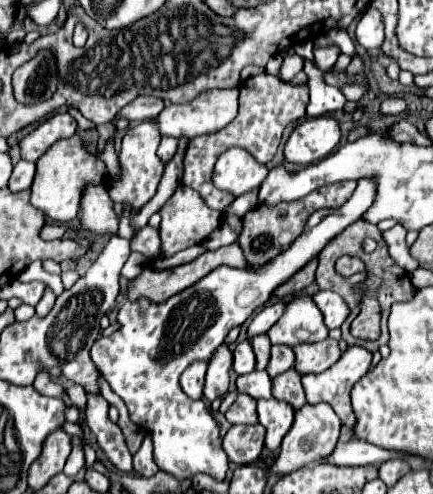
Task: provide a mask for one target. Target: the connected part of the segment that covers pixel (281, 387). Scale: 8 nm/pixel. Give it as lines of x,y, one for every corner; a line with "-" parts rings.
290,368
290,370
282,372
280,376
272,378
272,396
278,398
278,400
288,402
294,410
298,410
302,404
306,404
300,374

